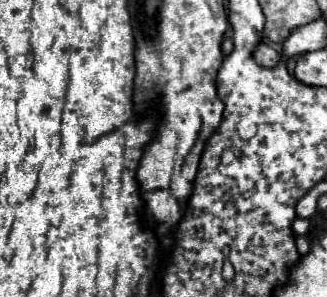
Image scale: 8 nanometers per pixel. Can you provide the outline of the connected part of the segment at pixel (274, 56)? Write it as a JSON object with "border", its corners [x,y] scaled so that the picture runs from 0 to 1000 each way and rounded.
{"border":[[[795,145],[789,158],[783,158],[783,172],[777,172],[777,199],[783,199],[783,212],[789,219],[801,219],[801,226],[844,226],[850,212],[856,212],[856,178],[844,172],[844,165],[832,165],[826,152],[813,152],[813,145]]]}

